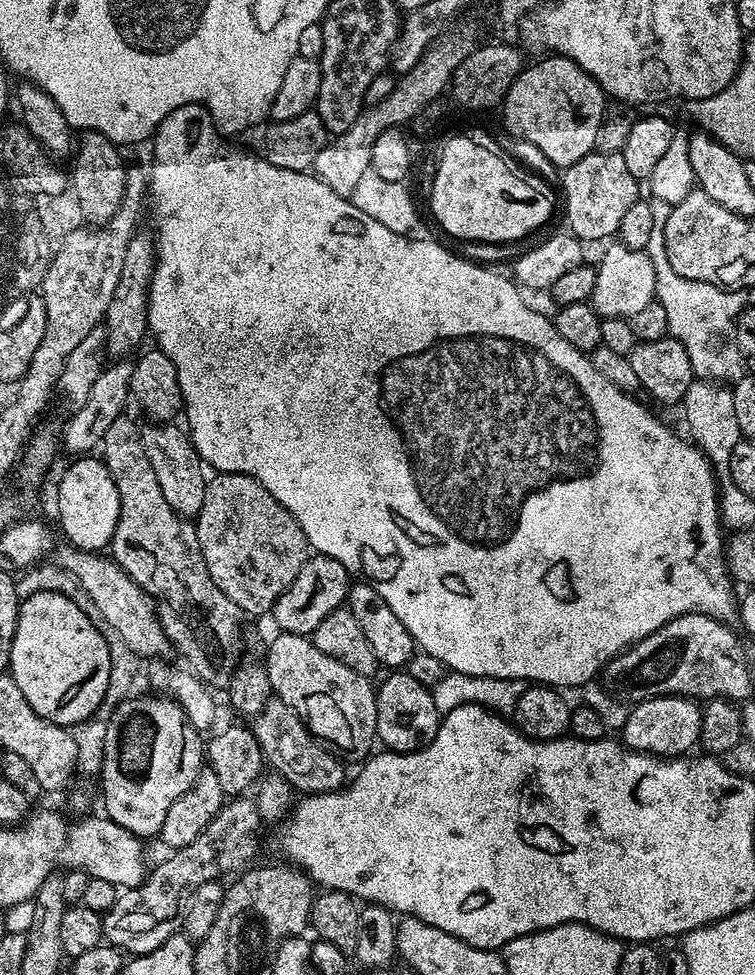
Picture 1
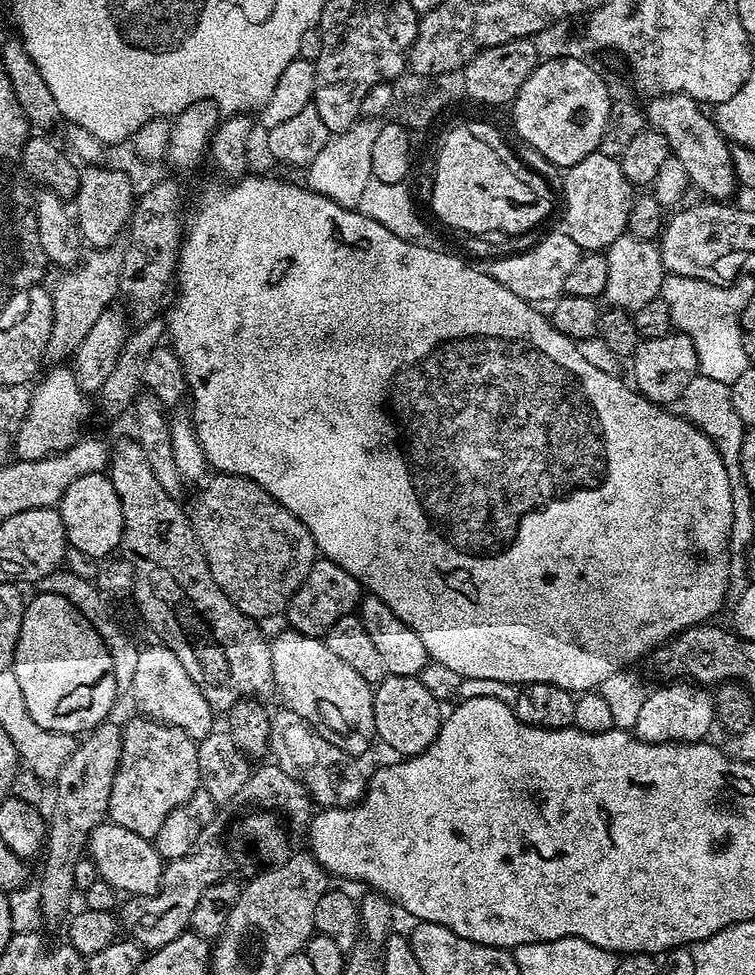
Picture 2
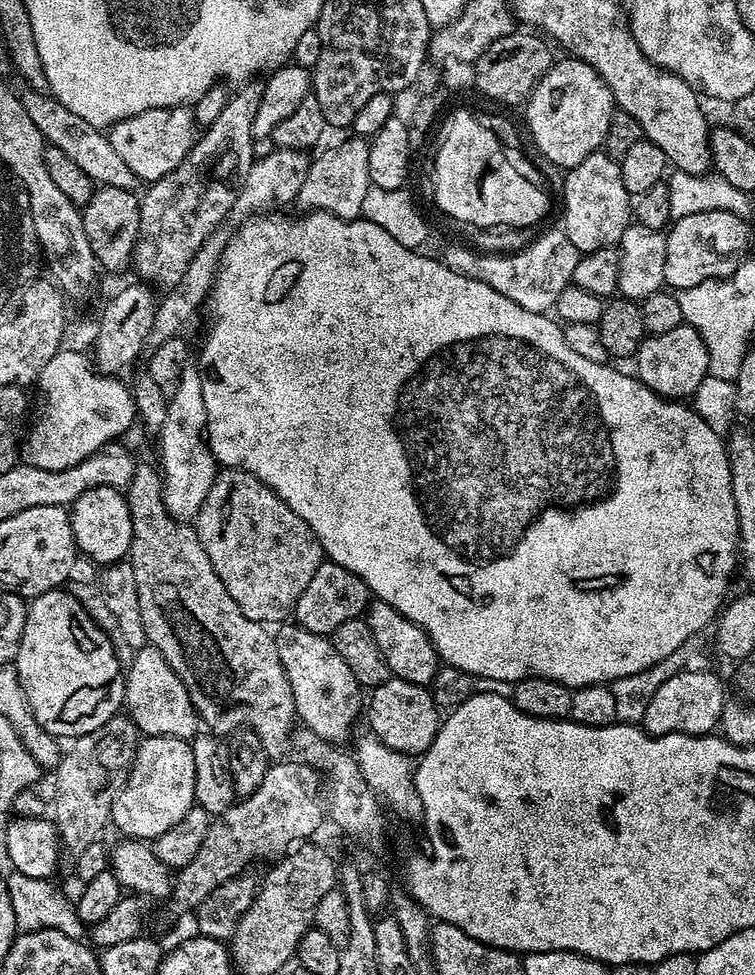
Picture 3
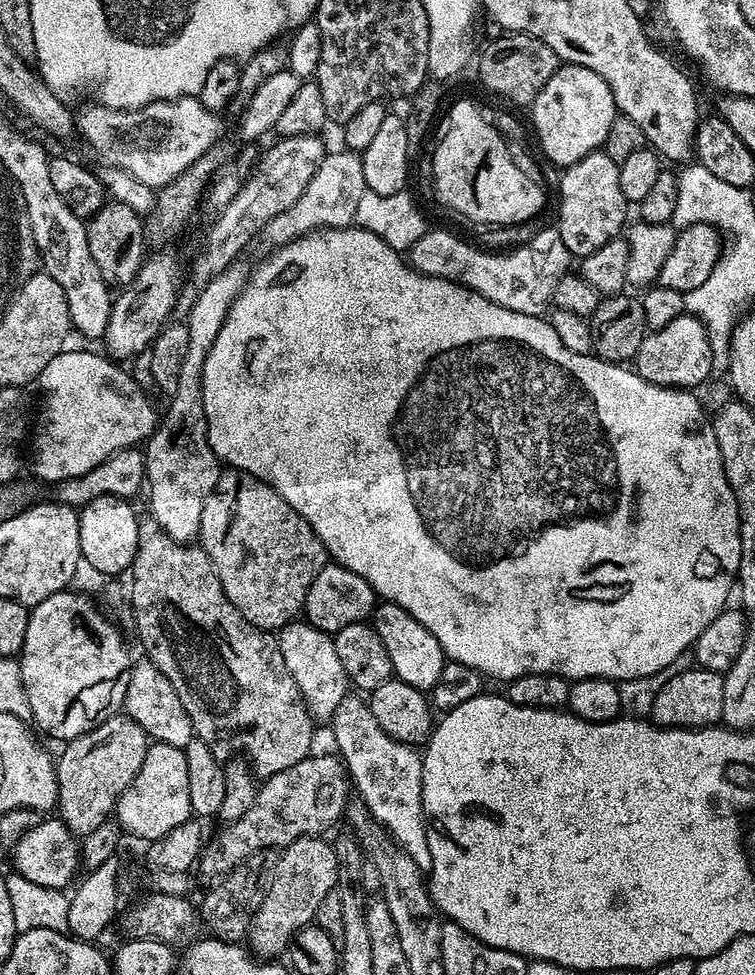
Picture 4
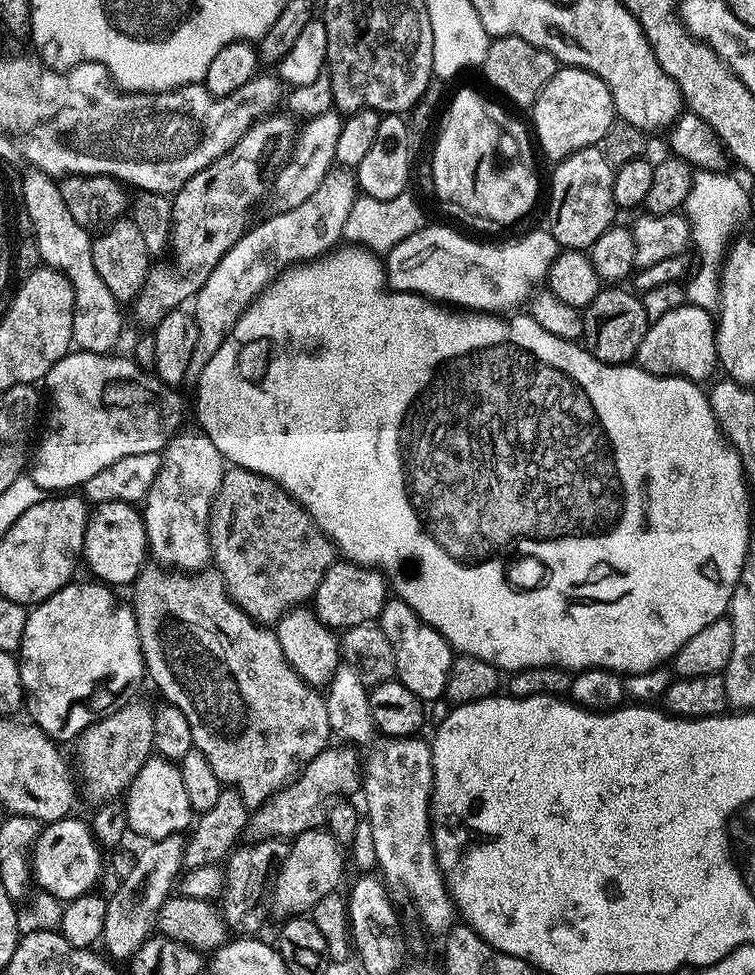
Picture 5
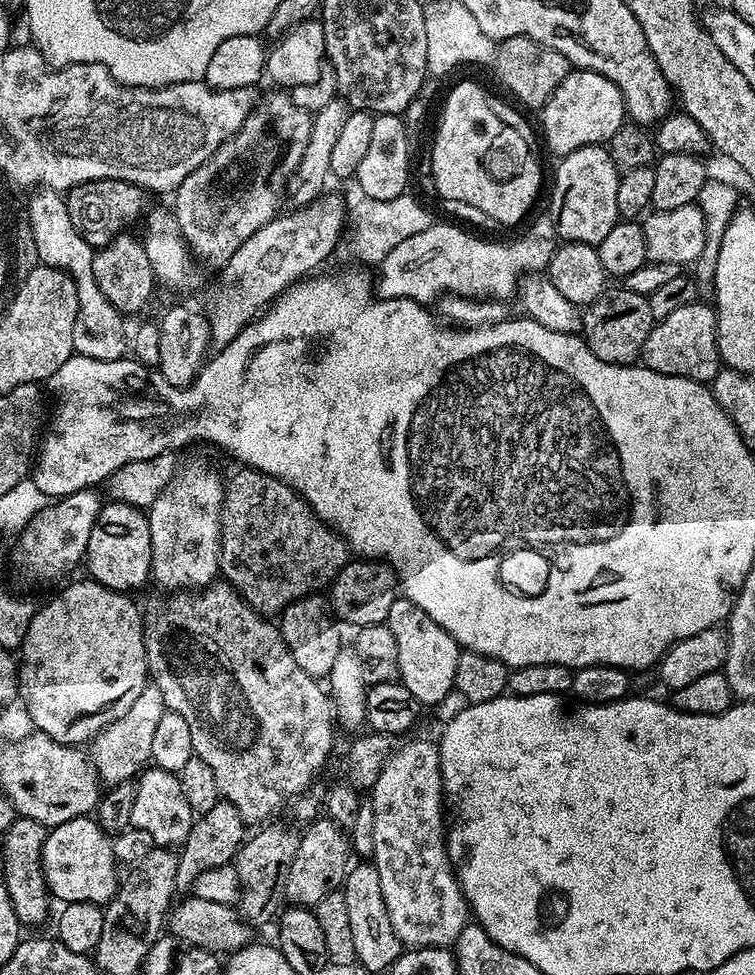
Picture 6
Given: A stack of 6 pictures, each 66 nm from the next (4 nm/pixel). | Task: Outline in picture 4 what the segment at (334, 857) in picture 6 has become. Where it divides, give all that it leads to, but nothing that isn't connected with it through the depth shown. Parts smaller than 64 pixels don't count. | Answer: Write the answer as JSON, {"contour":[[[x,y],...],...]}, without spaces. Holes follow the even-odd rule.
{"contour":[[[309,834],[283,849],[266,898],[262,898],[262,906],[258,906],[252,919],[246,937],[247,947],[260,958],[283,957],[296,931],[315,921],[318,905],[326,894],[334,891],[337,878],[338,858],[334,858],[334,850],[327,839]]]}

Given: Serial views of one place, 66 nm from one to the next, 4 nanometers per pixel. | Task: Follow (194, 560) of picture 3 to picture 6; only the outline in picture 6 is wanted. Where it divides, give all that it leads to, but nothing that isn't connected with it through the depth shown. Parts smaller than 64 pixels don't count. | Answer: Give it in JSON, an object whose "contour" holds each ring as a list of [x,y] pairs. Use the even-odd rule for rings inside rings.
{"contour":[[[213,582],[206,588],[202,588],[193,591],[191,594],[172,594],[169,600],[164,600],[161,602],[157,608],[152,608],[149,612],[145,611],[143,613],[142,619],[144,621],[144,649],[148,655],[148,675],[150,677],[151,683],[158,687],[162,692],[162,698],[164,699],[167,711],[177,712],[186,720],[188,726],[190,726],[191,741],[193,742],[194,755],[198,758],[202,758],[202,762],[206,762],[206,766],[210,766],[210,770],[214,770],[214,778],[218,781],[218,790],[220,791],[221,797],[225,801],[232,803],[238,808],[238,813],[241,814],[242,819],[244,819],[249,825],[256,824],[259,825],[261,822],[259,820],[264,820],[267,816],[272,816],[284,803],[287,805],[289,801],[293,798],[307,793],[309,791],[308,783],[316,776],[316,771],[323,766],[324,762],[327,760],[328,755],[332,752],[332,728],[334,729],[334,713],[332,706],[332,697],[326,691],[325,685],[321,683],[317,677],[306,674],[306,670],[302,670],[302,666],[298,666],[298,662],[294,662],[294,654],[290,654],[290,650],[286,646],[286,642],[282,638],[279,627],[271,619],[265,618],[256,612],[254,609],[245,602],[241,596],[236,593],[235,588],[227,582]]]}

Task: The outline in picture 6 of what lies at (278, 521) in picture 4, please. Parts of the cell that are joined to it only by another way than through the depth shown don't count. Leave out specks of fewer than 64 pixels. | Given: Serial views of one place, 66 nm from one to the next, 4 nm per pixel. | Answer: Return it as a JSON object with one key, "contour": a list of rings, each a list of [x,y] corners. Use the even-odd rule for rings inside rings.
{"contour":[[[247,466],[237,467],[237,472],[233,474],[224,484],[224,500],[220,504],[220,571],[219,575],[227,583],[235,588],[236,593],[251,606],[256,612],[265,618],[275,617],[284,611],[286,606],[290,606],[296,600],[301,600],[304,596],[319,593],[325,586],[331,585],[333,578],[345,568],[350,559],[350,549],[348,544],[339,532],[332,528],[322,517],[320,517],[312,507],[306,503],[300,495],[288,484],[284,484],[276,476],[268,476],[264,472],[259,472],[257,468]]]}

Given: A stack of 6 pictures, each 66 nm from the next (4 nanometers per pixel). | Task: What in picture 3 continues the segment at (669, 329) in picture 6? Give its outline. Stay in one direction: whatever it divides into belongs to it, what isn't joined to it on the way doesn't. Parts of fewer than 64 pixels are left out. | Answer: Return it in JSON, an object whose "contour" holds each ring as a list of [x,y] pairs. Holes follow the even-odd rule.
{"contour":[[[688,323],[674,326],[666,334],[645,335],[634,357],[636,363],[635,379],[645,384],[651,392],[657,392],[664,399],[684,402],[692,397],[694,390],[702,383],[708,373],[706,344],[699,337],[699,332]]]}

